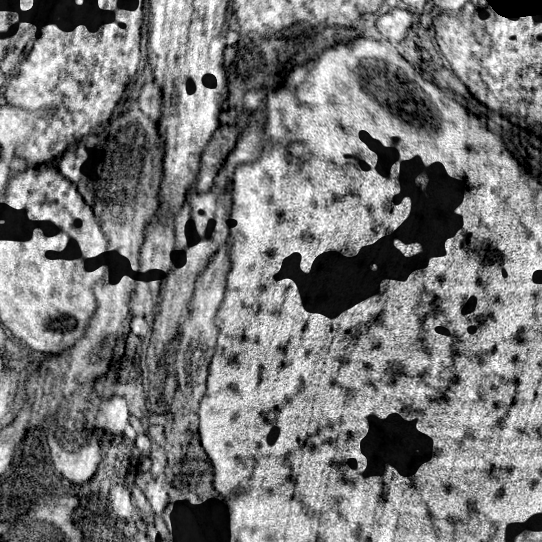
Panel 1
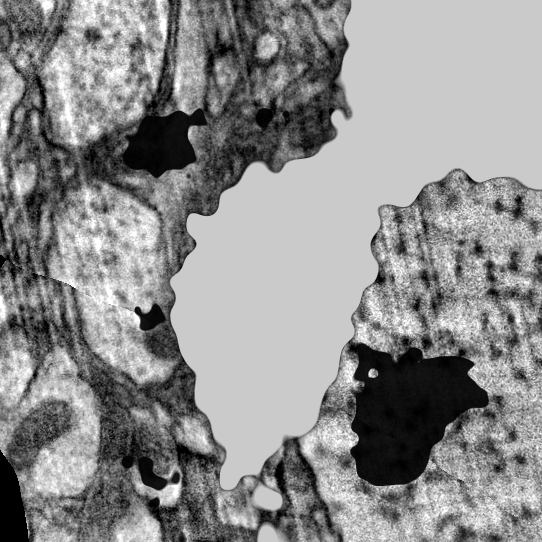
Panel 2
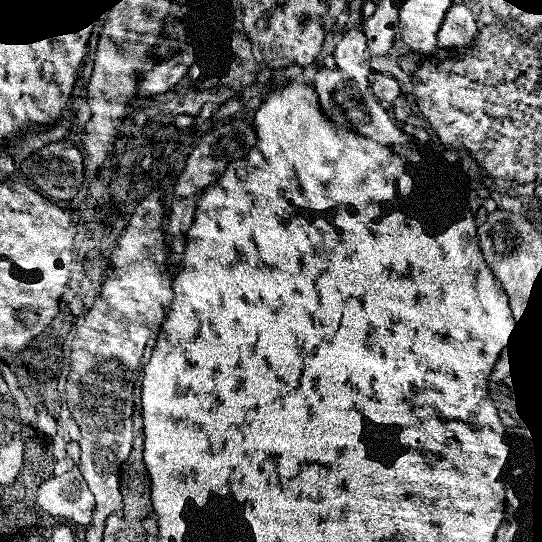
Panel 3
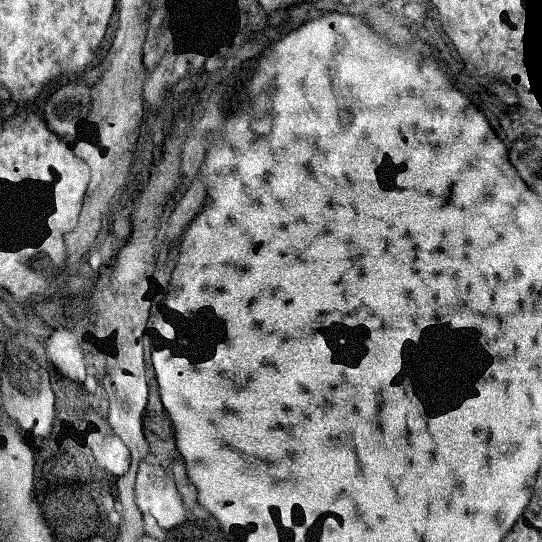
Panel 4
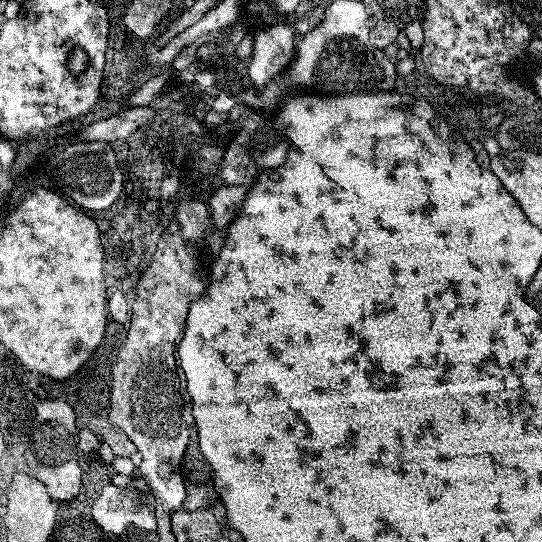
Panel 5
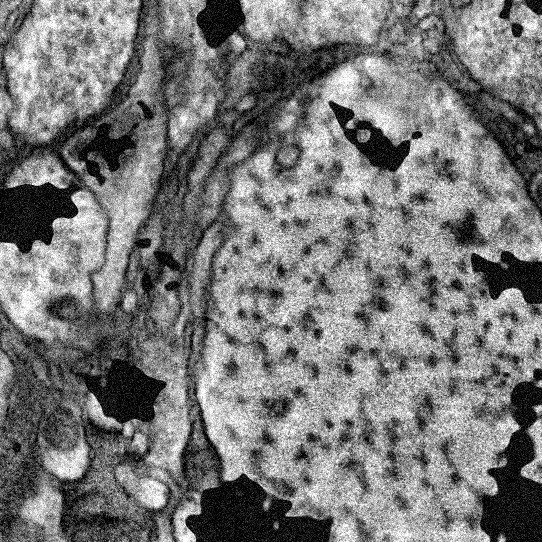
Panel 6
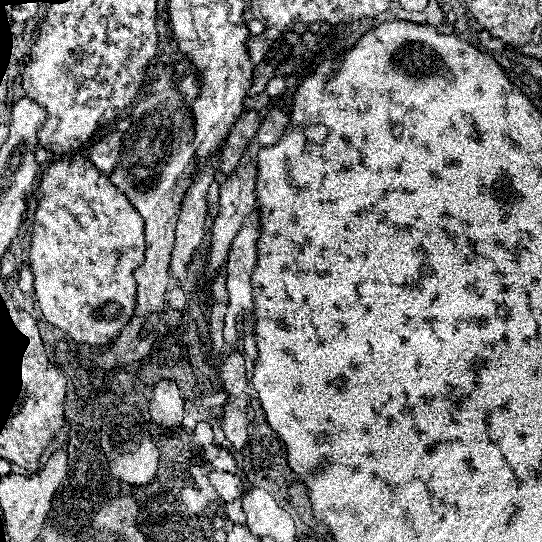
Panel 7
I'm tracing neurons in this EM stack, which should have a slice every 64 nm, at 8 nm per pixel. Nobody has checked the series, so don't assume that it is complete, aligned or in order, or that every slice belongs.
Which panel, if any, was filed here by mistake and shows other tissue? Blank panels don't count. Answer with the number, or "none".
none

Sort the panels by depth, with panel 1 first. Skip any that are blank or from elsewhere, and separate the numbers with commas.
1, 7, 6, 4, 2, 3, 5

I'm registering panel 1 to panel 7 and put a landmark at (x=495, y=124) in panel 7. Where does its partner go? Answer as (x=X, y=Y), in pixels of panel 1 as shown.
(x=485, y=181)

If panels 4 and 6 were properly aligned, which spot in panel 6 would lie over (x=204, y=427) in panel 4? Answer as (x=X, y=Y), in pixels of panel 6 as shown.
(x=246, y=457)

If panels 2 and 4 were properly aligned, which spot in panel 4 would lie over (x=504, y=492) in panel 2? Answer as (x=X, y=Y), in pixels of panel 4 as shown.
(x=415, y=490)

